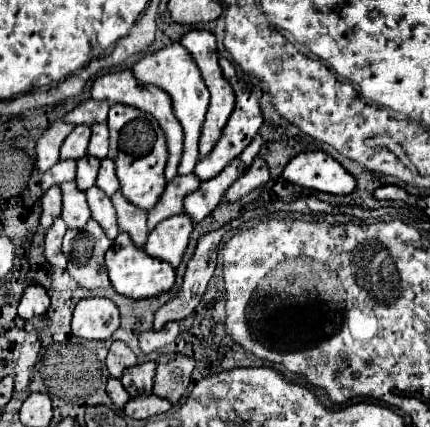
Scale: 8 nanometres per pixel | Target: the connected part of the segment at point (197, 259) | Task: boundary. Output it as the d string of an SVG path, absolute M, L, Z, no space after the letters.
M229 223L217 231L205 233L197 247L195 253L191 257L191 261L187 263L187 271L183 277L183 285L181 291L167 301L165 305L161 305L155 313L155 323L153 329L161 329L167 321L181 321L187 315L193 313L193 309L199 305L209 279L213 277L215 271L215 259L217 259L217 245L221 243L223 235L233 229L237 223Z

